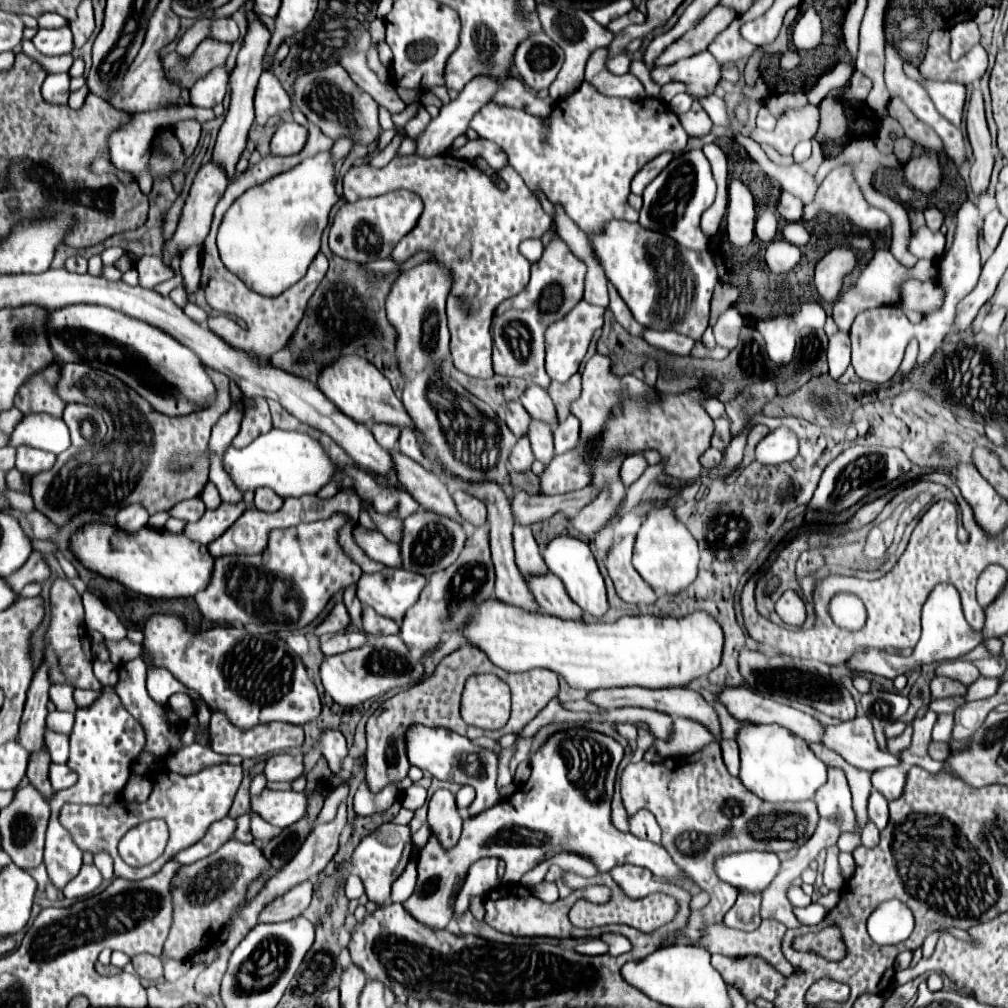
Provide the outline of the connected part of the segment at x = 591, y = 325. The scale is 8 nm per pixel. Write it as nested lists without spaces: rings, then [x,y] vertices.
[[[580,301],[568,315],[566,319],[554,323],[546,331],[546,373],[550,375],[552,381],[566,383],[580,367],[586,349],[590,345],[590,339],[596,329],[600,329],[604,323],[604,307],[590,305],[586,301]]]

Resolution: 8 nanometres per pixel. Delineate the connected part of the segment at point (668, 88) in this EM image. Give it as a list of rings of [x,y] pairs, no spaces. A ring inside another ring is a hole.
[[[670,82],[662,86],[659,98],[669,103],[675,95],[682,92],[686,92],[686,85],[684,85],[684,83]]]

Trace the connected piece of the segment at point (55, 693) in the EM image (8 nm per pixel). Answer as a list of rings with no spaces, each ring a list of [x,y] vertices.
[[[52,685],[50,699],[56,703],[56,709],[66,709],[66,705],[72,699],[72,687],[68,687],[68,685]]]

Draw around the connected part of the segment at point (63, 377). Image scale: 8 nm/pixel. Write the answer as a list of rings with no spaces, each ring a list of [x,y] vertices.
[[[62,361],[56,383],[58,397],[64,403],[102,407],[108,433],[102,441],[100,453],[80,455],[76,447],[70,447],[56,457],[50,471],[32,477],[32,499],[36,509],[54,525],[62,527],[70,523],[74,515],[86,509],[114,519],[122,507],[140,503],[150,515],[154,515],[168,511],[184,499],[200,497],[208,483],[208,467],[196,467],[192,475],[168,475],[168,471],[164,471],[164,463],[168,463],[168,455],[172,455],[172,451],[204,451],[204,447],[208,447],[212,425],[222,413],[228,411],[232,403],[228,377],[214,369],[208,371],[212,371],[212,377],[216,379],[216,387],[220,387],[216,403],[212,403],[212,407],[206,411],[198,411],[196,415],[168,417],[148,407],[148,403],[144,403],[136,391],[128,391],[128,387],[124,387],[124,383],[120,383],[114,375],[96,371],[88,365]]]

